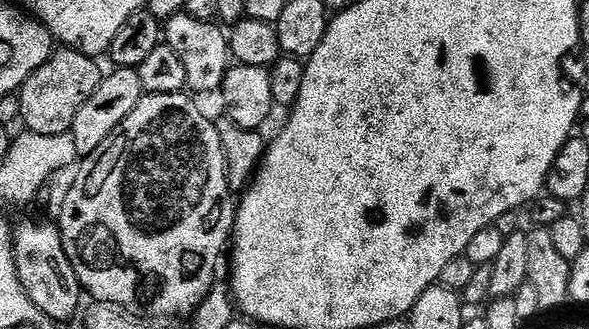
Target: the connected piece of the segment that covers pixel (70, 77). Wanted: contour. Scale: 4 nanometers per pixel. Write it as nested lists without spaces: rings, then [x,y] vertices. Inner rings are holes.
[[[60,47],[52,53],[48,61],[42,63],[36,71],[25,79],[24,84],[18,90],[20,97],[20,121],[23,128],[29,133],[37,133],[44,136],[64,137],[71,130],[72,117],[78,111],[85,99],[99,87],[102,78],[102,70],[96,66],[97,62],[77,49]]]

